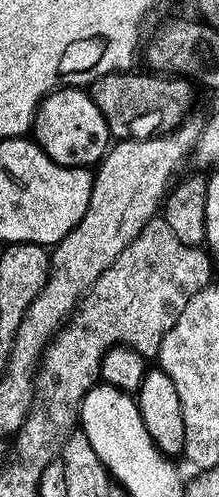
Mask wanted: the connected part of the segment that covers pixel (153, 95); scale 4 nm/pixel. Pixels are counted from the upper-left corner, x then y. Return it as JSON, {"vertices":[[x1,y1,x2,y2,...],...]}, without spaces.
{"vertices":[[128,71,98,77,89,87,97,111,105,115,112,138,119,141,150,141,153,137,170,135,192,116,195,93,185,79,172,79,152,71]]}

